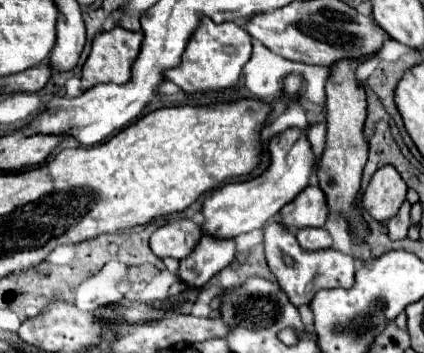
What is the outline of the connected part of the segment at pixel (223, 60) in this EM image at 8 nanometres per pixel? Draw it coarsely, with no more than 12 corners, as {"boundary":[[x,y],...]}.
{"boundary":[[202,17],[166,79],[186,93],[232,87],[252,57],[236,23]]}

